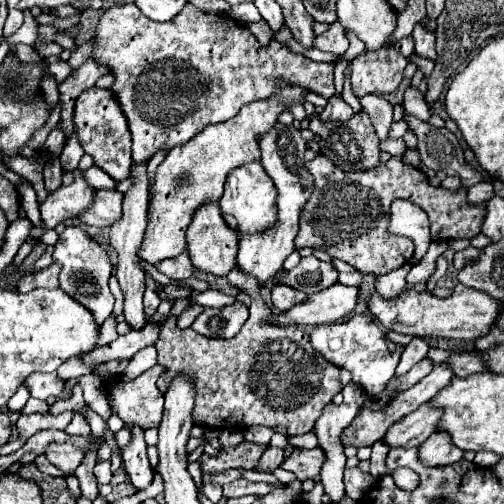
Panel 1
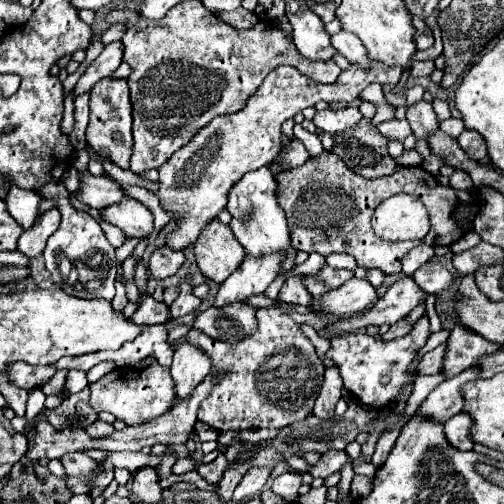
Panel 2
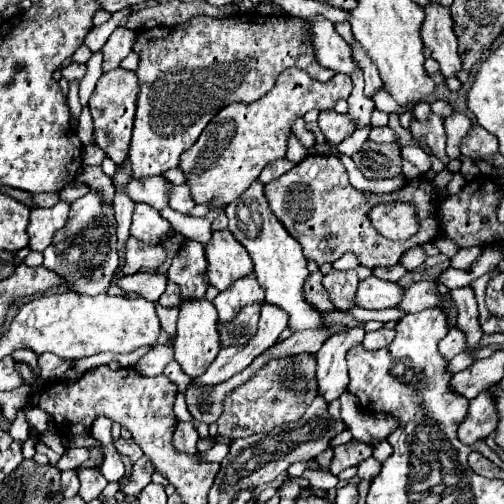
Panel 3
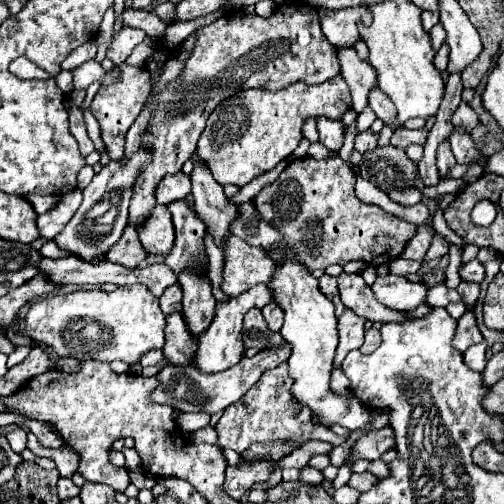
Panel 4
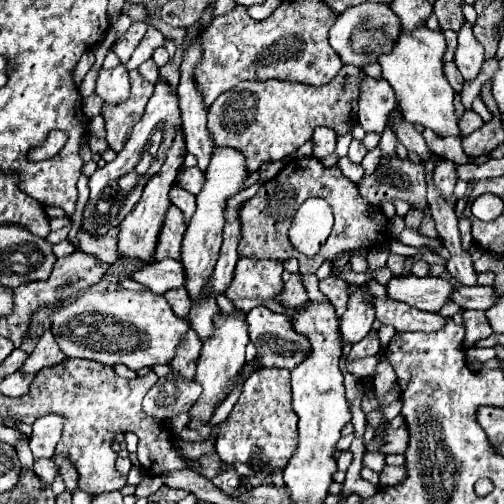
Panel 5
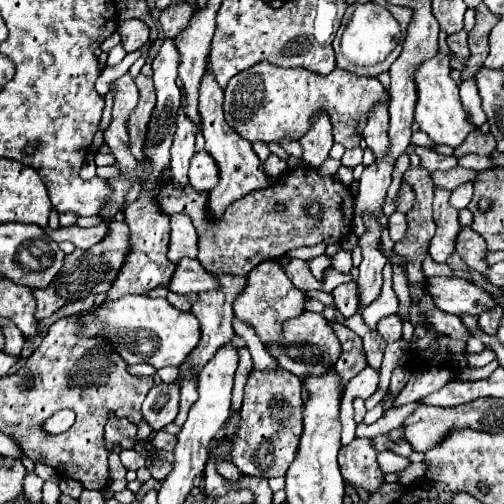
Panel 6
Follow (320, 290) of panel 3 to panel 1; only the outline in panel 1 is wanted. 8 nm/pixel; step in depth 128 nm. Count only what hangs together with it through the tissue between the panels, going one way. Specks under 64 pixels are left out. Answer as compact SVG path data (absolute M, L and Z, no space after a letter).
M278 284L272 290L272 304L274 304L274 308L278 308L282 312L286 312L288 308L292 308L304 300L306 300L304 292L296 292L296 288L288 288L286 284Z

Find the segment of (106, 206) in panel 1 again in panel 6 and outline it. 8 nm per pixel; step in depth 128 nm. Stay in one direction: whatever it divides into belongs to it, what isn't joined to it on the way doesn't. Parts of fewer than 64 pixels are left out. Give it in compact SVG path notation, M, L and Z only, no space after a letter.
M176 214L170 218L170 226L172 226L172 234L170 234L168 258L172 262L178 262L184 256L196 258L198 236L196 236L196 228L192 226L192 220L188 220L188 216Z

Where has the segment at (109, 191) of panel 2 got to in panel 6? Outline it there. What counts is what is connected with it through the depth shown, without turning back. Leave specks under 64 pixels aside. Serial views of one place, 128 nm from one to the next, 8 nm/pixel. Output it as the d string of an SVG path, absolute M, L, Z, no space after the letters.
M206 150L196 152L190 164L190 184L200 192L202 190L210 192L212 188L216 188L218 180L220 180L220 174L218 174L218 168L212 156L208 156Z

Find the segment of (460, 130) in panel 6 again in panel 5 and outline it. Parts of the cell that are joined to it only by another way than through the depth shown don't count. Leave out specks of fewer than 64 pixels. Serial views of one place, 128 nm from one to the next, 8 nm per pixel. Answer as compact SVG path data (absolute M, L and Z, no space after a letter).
M422 26L414 32L402 32L392 52L382 54L378 62L382 66L382 76L390 82L390 86L396 92L396 100L406 122L422 124L424 128L430 128L438 136L460 138L462 132L458 128L458 116L452 104L456 92L452 90L444 76L444 52L446 52L444 34Z

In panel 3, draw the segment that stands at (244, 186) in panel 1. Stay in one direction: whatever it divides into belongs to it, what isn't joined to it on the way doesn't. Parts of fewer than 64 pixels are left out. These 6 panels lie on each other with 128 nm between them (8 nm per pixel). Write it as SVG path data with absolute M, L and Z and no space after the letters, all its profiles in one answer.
M258 180L252 182L252 186L246 192L242 192L232 204L228 204L226 216L230 218L228 230L248 250L254 262L254 272L260 286L266 292L266 302L282 308L288 314L288 328L292 330L292 334L326 328L322 320L324 314L316 306L308 304L308 300L304 300L304 282L310 276L310 272L302 248L268 208L268 202L264 198L264 186Z

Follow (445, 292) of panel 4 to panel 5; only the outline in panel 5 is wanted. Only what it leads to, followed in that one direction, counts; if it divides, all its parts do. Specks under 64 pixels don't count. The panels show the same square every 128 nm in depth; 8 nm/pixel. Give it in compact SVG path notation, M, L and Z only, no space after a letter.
M456 286L452 300L460 304L464 310L488 310L500 298L494 286Z

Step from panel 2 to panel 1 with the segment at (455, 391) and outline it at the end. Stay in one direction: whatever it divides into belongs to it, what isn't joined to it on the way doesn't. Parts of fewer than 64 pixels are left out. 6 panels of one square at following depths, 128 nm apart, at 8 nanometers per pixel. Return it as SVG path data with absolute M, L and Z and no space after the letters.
M430 402L422 404L416 412L408 414L402 420L398 420L396 424L392 424L388 428L388 432L384 434L384 442L392 448L420 446L436 430L440 416L442 416L442 408L434 408Z

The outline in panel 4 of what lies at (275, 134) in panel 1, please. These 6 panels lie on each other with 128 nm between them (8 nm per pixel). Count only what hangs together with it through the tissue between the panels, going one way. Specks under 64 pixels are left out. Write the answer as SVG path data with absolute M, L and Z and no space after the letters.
M258 284L256 288L242 292L236 298L230 298L228 302L218 302L216 304L216 314L212 324L208 326L208 330L204 330L204 334L198 338L200 346L196 352L196 368L200 372L222 372L232 368L232 364L238 364L244 356L244 342L242 342L242 322L244 322L244 314L250 308L262 308L270 302L272 298L272 290L268 290L264 284Z

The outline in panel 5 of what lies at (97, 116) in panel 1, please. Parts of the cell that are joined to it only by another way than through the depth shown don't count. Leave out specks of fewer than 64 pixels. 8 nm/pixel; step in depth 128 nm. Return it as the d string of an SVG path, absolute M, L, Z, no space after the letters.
M138 70L130 72L130 84L132 84L132 94L124 104L110 106L104 104L102 116L106 118L106 140L114 152L120 152L132 132L134 118L144 114L144 108L154 92L154 84L144 80Z

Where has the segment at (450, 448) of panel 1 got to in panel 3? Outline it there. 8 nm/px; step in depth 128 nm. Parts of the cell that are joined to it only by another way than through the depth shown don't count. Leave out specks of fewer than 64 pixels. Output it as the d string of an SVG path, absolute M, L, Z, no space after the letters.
M482 392L476 400L470 400L470 410L466 420L458 428L458 438L464 444L474 444L480 438L486 438L490 432L496 430L496 404L492 392Z

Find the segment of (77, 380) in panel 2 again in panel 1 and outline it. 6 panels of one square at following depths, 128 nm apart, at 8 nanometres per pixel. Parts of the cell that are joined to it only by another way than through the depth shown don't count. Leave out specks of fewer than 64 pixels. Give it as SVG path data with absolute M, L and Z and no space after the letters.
M74 412L72 422L70 422L64 430L66 430L66 432L70 432L70 434L90 434L88 420L86 420L86 416L84 416L84 414L80 414L80 412Z

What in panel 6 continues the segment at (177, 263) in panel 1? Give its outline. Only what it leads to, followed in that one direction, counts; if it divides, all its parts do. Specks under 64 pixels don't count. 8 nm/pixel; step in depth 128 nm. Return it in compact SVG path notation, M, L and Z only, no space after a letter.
M106 224L94 226L94 228L80 228L80 226L68 226L68 228L46 226L44 228L44 232L48 232L48 236L52 236L52 240L56 240L56 242L70 240L76 248L86 248L86 250L92 248L94 244L98 244L106 236L106 230L108 230Z

